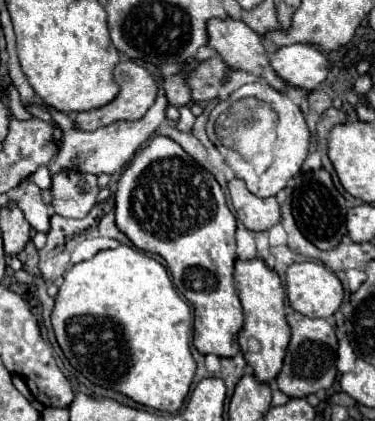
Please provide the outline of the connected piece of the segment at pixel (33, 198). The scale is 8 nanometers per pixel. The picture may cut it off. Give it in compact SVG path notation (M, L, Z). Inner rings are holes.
M27 181L27 191L17 199L17 207L25 213L25 219L31 223L35 231L47 231L49 229L49 213L47 205L41 199L41 189Z

